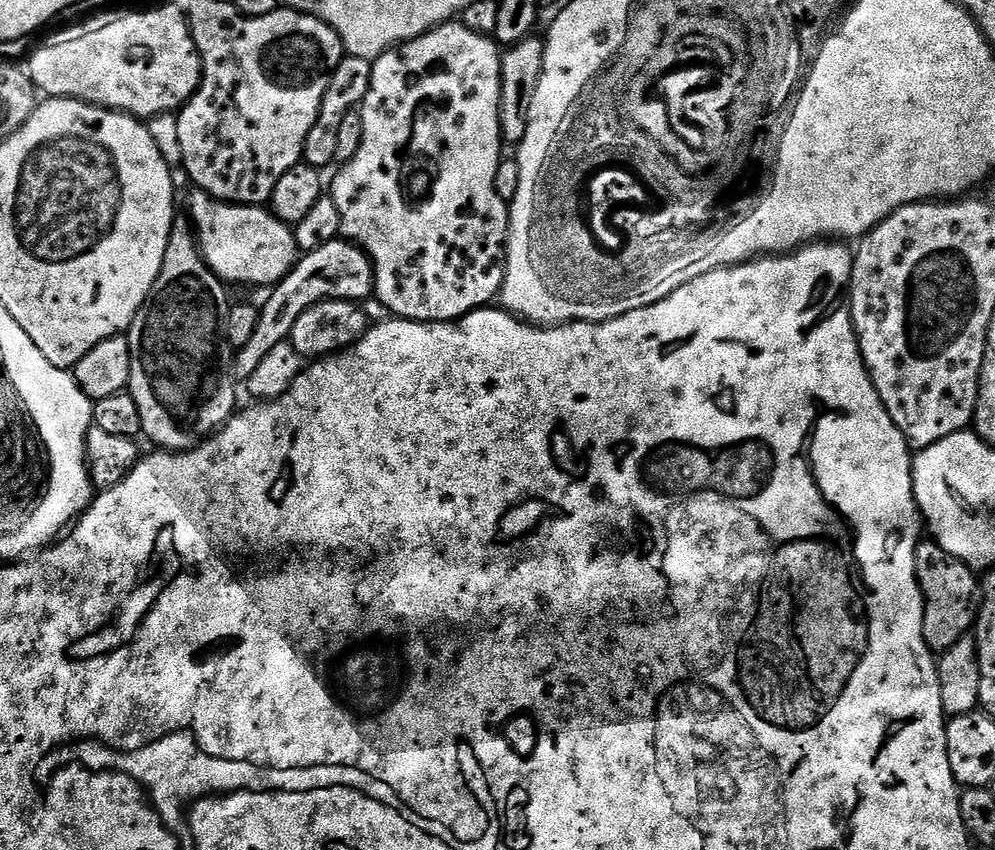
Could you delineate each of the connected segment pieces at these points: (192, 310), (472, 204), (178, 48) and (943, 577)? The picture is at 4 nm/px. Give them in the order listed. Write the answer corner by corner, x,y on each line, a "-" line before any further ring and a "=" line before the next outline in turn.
177,219
176,223
172,225
172,233
166,246
162,270
158,274
158,278
154,282
154,286
150,290
146,302
138,310
134,322
126,333
128,345
130,346
130,378
128,379
127,391
134,398
134,402
138,406
138,414
142,417
143,435
145,437
149,436
156,443
153,445
157,449
170,452
187,452
189,448
195,448
197,444
207,440
209,436
223,428
224,423
237,411
236,387
238,387
238,381
234,375
234,352
229,345
227,336
224,334
224,323
228,317
230,307
227,290
229,291
225,281
215,276
212,272
212,267
204,260
204,256
200,252
200,241
194,231
193,225
187,219
=
449,22
440,24
437,28
431,28
426,34
422,34
413,40
407,40
406,43
383,52
378,59
372,61
372,78
370,80
370,90
366,94
362,107
359,109
362,118
362,140
360,149
349,161
342,164
341,172
337,174
333,180
330,180
330,195
334,206
338,206
338,214
340,215
340,236
345,240
351,240
354,244
359,244
368,257
372,260
372,265
376,271
376,290
375,299
381,300
386,307
389,308
393,317
402,320
416,320
420,324
446,324
461,320
466,314
491,305
493,301
500,295
500,287
504,285
504,265
508,263
508,210
509,201
501,198
496,189
496,179
498,178
498,166
502,159
500,151
506,148
506,141
502,134
502,126
500,125
500,99
502,98
502,66
500,65
500,57
502,55
501,45
497,44
491,35
483,32
475,32
467,28
463,22
=
176,8
132,12
93,32
57,44
44,44
34,52
27,57
26,71
45,97
84,100
137,118
176,112
200,84
200,55
188,28
187,15
=
931,538
921,539
916,546
916,580
924,599
924,637
934,654
950,650
954,642
973,631
978,615
978,576
966,567
944,545

